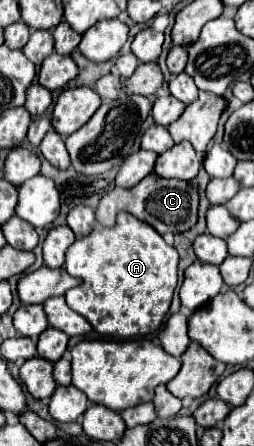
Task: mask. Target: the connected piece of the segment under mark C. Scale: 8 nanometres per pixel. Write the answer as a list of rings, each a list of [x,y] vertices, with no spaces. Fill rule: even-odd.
[[[151,173],[145,179],[141,179],[135,187],[129,189],[115,187],[107,195],[103,195],[95,209],[95,217],[103,227],[113,227],[117,213],[127,211],[137,219],[145,221],[147,225],[155,227],[157,233],[165,235],[165,233],[189,231],[197,223],[197,207],[199,207],[199,193],[195,187],[191,187],[189,181],[161,179],[155,173]]]

